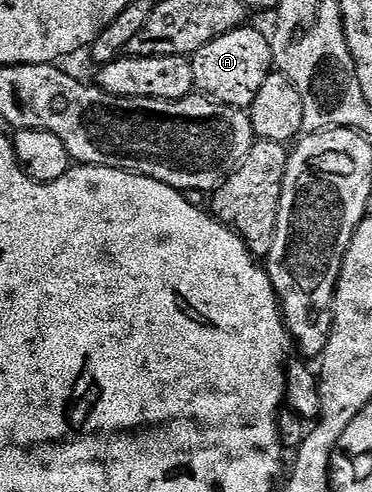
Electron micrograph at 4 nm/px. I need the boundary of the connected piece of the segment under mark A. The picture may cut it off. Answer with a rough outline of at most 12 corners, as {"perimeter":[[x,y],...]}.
{"perimeter":[[234,29],[190,58],[195,89],[250,110],[273,72],[268,34]]}

